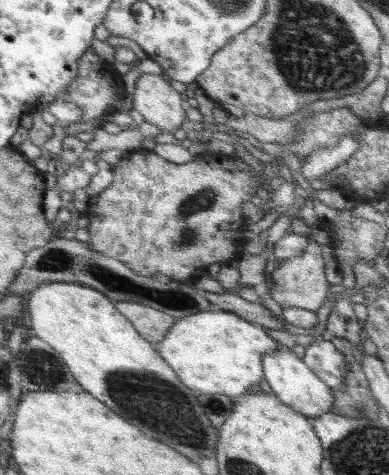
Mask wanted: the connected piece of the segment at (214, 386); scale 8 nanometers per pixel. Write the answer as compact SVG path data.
M214 308L177 319L164 340L155 347L162 358L166 358L166 362L170 362L178 374L182 374L182 382L186 382L190 390L241 399L252 384L262 380L260 360L265 358L264 354L274 353L282 345L272 340L260 325L252 326L229 311Z

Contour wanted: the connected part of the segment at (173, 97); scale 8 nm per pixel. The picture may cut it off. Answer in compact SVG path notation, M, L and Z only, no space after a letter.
M142 74L135 82L135 93L133 94L132 102L133 110L137 110L140 115L142 114L146 122L158 126L163 132L176 132L174 128L178 128L186 120L180 94L161 75Z

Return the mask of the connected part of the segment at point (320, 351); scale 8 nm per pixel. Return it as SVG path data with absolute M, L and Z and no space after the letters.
M317 339L305 348L304 362L330 388L344 388L344 374L348 372L341 352L328 340Z

